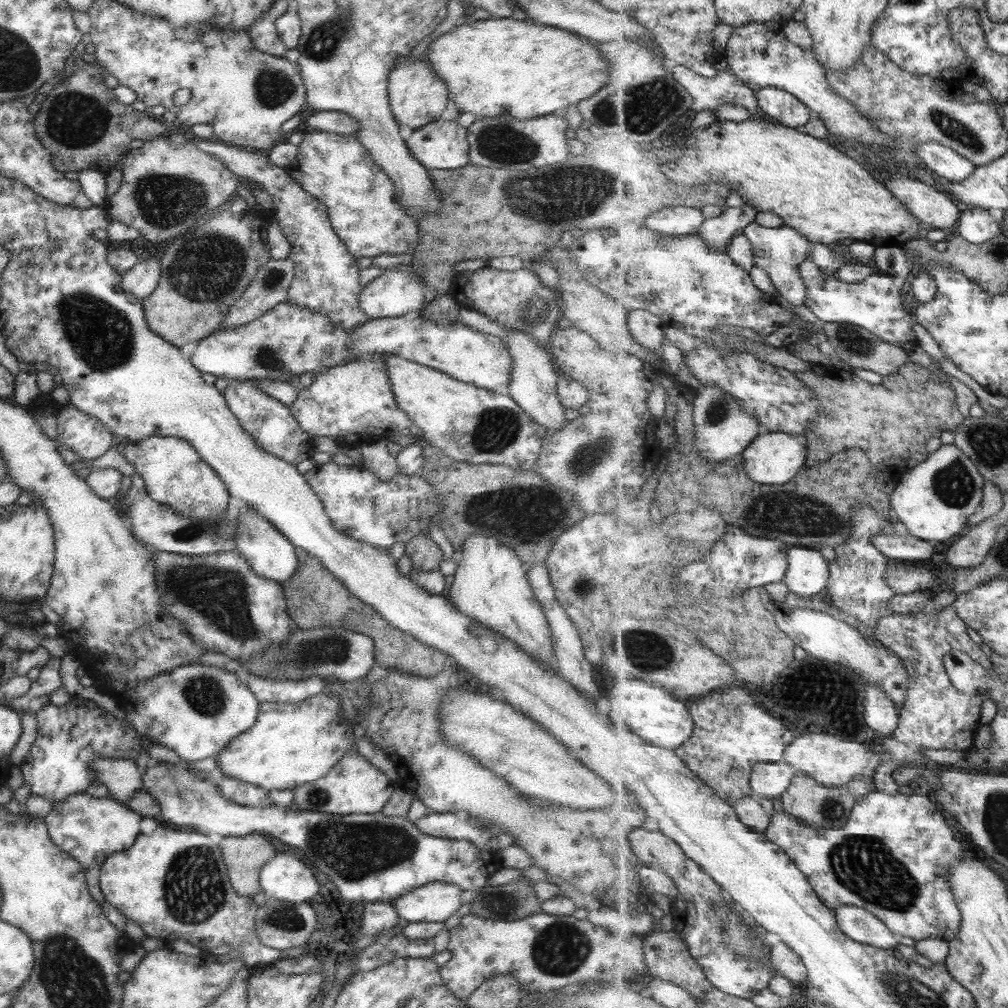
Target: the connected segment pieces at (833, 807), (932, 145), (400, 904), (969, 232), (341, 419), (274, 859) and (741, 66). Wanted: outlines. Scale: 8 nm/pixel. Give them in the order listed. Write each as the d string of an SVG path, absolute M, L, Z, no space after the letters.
M796 774L788 790L779 798L782 801L784 812L804 820L811 828L843 828L852 818L855 803L862 796L875 790L876 784L873 777L861 776L853 779L847 785L829 788L817 782L812 776Z
M924 142L923 144L918 144L914 149L924 160L926 166L933 170L934 176L944 177L949 182L962 182L963 180L968 180L977 168L976 164L973 164L972 160L961 156L961 153L939 142Z
M427 883L414 888L397 898L392 898L388 903L394 908L395 914L405 922L432 923L442 922L453 914L460 906L460 892L456 886L443 883Z
M968 207L960 215L958 234L971 244L983 244L1006 232L1002 223L991 218L991 214L982 208Z
M367 356L324 369L314 376L309 386L298 388L295 400L288 409L300 429L310 436L311 442L318 436L337 440L345 434L361 431L390 434L413 426L411 419L397 408L386 375L386 366L380 357Z
M277 852L265 861L258 872L258 890L267 898L283 902L309 902L318 884L311 869L289 854Z
M764 23L738 26L733 29L733 32L721 56L728 63L728 69L733 72L733 75L739 77L753 91L772 87L797 96L816 116L821 118L822 122L825 122L831 132L842 134L847 139L873 146L892 147L898 143L896 138L882 134L878 128L873 127L850 100L835 93L813 48L805 49L794 44L786 36L784 29L781 32L773 32Z

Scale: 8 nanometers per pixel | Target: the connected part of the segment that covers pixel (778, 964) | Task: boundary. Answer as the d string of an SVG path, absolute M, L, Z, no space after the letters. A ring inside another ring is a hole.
M779 941L771 948L772 964L779 974L803 985L808 978L808 968L801 955L798 955L786 942Z

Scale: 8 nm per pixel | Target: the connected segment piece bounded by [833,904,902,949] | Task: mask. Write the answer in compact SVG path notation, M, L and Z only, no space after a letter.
M844 904L833 911L841 930L857 942L890 949L901 940L901 935L895 934L884 920L869 909Z

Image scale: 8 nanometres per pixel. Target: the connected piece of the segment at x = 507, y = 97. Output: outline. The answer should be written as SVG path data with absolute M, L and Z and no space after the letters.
M489 18L457 23L424 49L425 59L433 73L447 89L447 98L459 113L471 113L473 120L509 117L517 121L530 120L562 112L567 106L593 96L607 82L607 63L595 43L581 42L579 36L560 28L540 25L531 20Z

